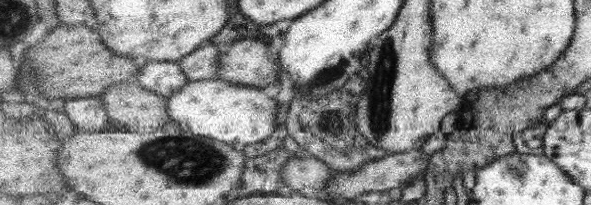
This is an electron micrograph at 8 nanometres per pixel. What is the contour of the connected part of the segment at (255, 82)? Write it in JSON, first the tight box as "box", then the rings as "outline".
{"box":[219,40,281,88],"outline":[[[242,40],[223,48],[219,78],[254,88],[276,84],[281,65],[278,54],[274,53],[274,60],[268,56],[268,43],[269,40]]]}

